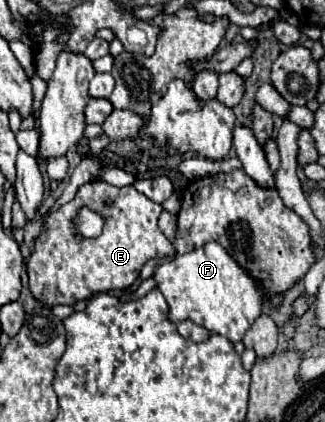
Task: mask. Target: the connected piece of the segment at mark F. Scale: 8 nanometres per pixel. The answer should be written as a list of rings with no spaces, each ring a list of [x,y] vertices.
[[[213,241],[189,253],[175,255],[171,261],[165,261],[155,269],[153,279],[157,281],[157,289],[167,299],[169,321],[181,323],[189,319],[207,331],[225,335],[231,343],[243,339],[245,331],[261,315],[265,301],[261,287],[257,287],[253,279],[249,279],[249,275],[237,267],[235,259],[219,243]]]

